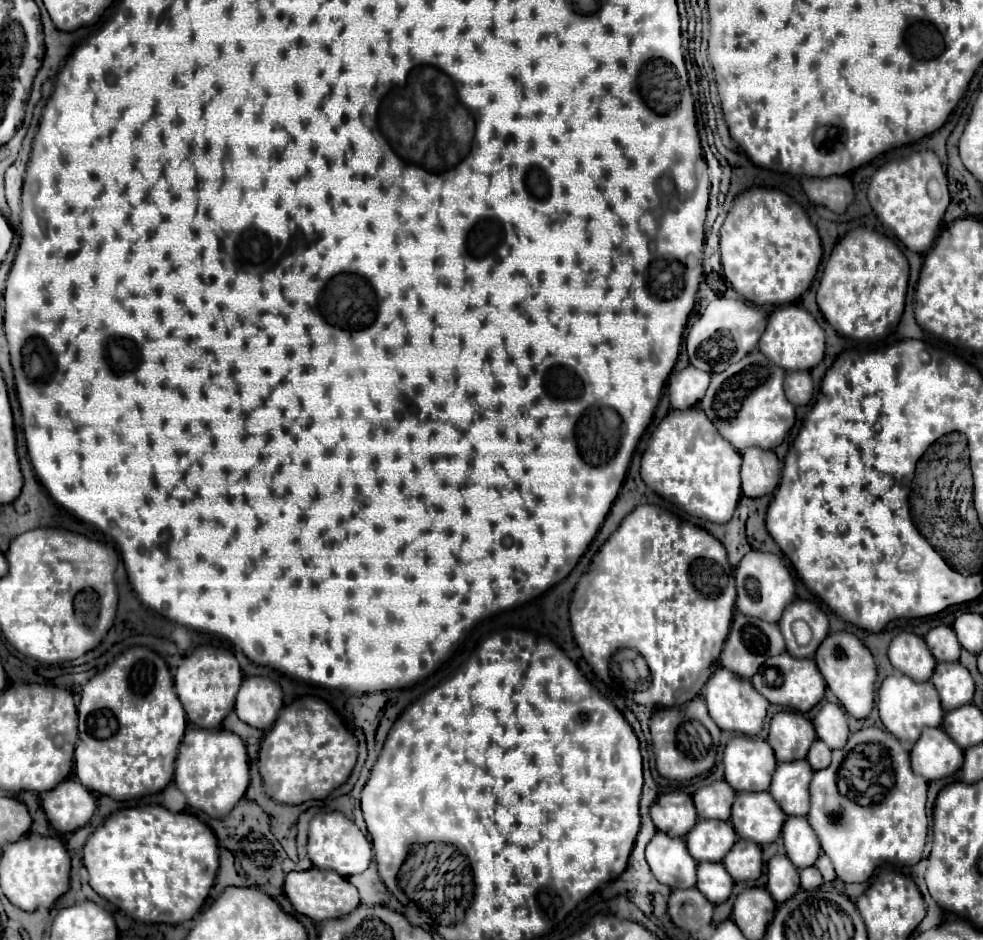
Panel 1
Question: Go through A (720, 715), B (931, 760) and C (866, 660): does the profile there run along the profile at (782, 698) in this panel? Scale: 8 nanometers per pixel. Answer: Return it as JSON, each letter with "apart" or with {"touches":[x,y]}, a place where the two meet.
{"A":{"touches":[759,693]},"B":"apart","C":{"touches":[819,669]}}

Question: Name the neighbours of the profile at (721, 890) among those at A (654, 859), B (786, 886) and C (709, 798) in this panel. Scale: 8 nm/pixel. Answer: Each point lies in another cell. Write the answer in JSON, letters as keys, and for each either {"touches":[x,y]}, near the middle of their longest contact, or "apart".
{"A":{"touches":[696,873]},"B":"apart","C":"apart"}

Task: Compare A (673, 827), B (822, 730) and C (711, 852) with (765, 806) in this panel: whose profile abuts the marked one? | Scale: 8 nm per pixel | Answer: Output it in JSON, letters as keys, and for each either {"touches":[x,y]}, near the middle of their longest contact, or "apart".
{"A":"apart","B":"apart","C":{"touches":[733,828]}}

